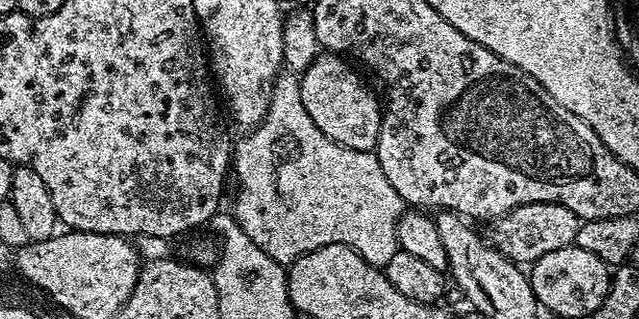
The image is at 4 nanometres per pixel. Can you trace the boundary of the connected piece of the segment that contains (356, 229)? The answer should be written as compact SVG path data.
M280 71L263 121L234 145L233 180L239 183L233 207L235 221L278 264L289 266L298 256L330 244L344 244L364 254L396 251L397 222L403 217L405 205L397 190L389 186L378 156L374 152L349 150L317 130L313 118L309 118L309 110L301 102L299 76L294 72Z

